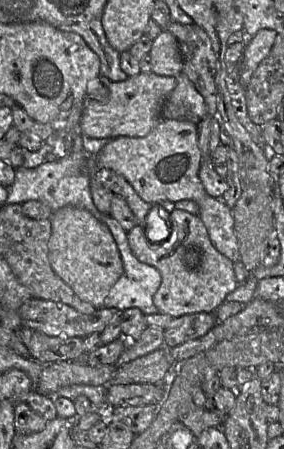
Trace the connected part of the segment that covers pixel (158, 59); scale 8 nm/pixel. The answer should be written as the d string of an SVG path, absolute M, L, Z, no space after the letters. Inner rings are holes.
M163 30L153 40L149 56L154 74L173 77L181 74L183 63L179 44L170 32Z

